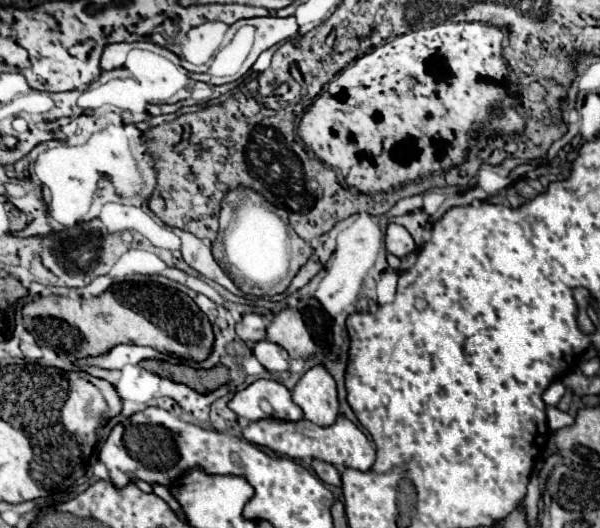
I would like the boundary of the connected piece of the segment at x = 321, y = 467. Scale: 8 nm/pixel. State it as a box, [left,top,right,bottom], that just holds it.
[313,460,341,486]

